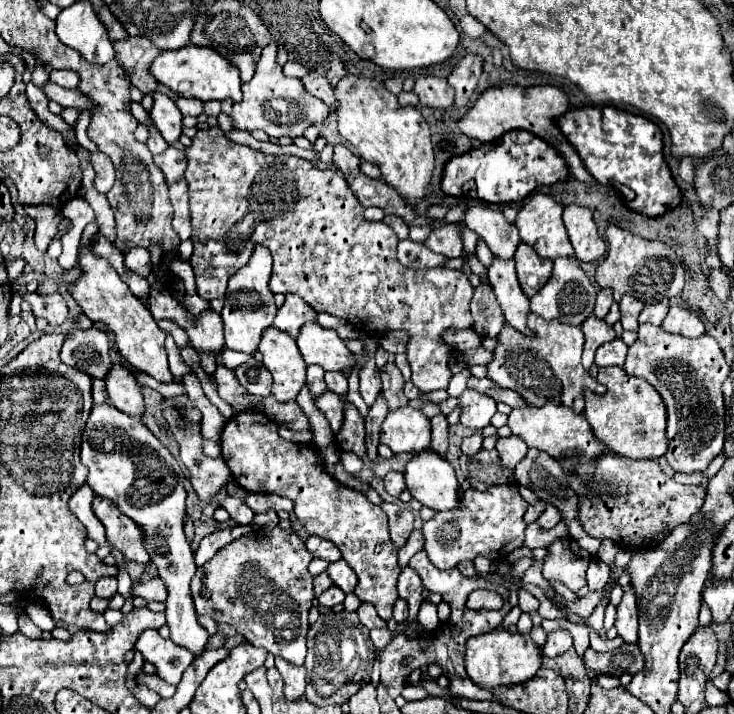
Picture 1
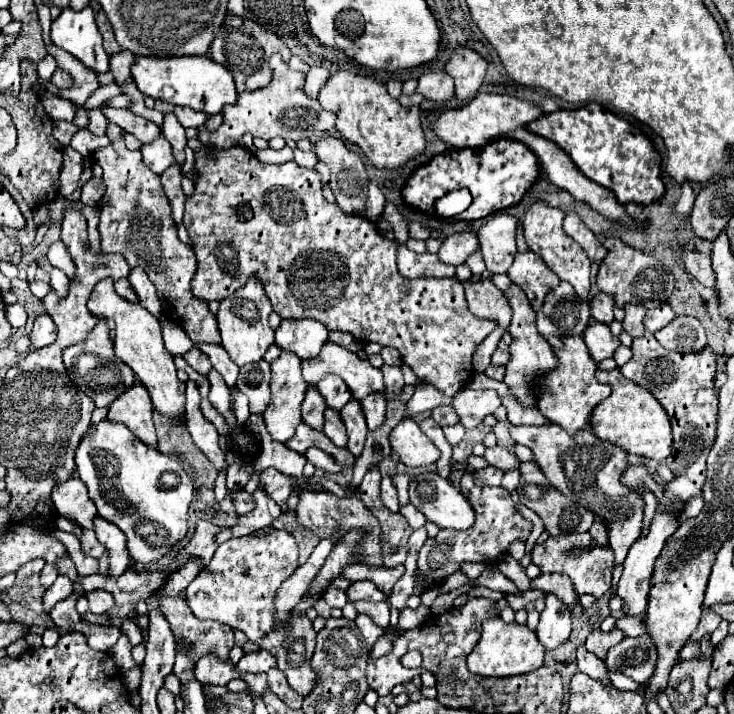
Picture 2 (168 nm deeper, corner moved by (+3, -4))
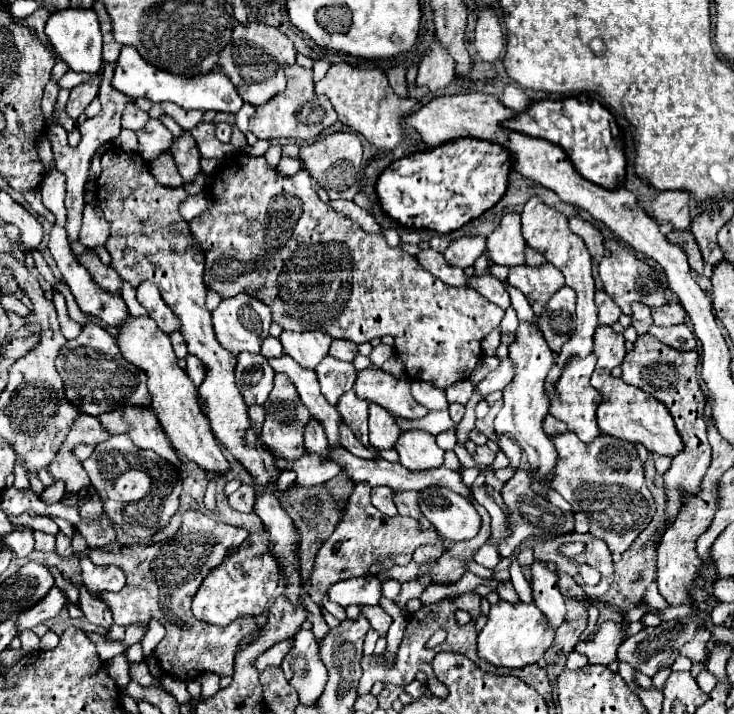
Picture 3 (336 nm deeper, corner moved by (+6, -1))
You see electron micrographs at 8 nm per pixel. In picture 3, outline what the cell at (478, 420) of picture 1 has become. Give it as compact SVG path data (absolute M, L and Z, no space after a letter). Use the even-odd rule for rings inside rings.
M502 360L496 370L492 370L482 382L476 384L476 392L486 398L488 394L496 390L504 390L510 384L510 378L514 378L514 366L510 366L510 360Z

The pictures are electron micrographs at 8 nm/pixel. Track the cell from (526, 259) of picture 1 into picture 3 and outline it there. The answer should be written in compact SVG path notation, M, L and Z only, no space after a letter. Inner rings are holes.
M550 262L542 266L510 266L508 282L524 292L536 316L542 314L550 296L564 286L560 270L556 270Z

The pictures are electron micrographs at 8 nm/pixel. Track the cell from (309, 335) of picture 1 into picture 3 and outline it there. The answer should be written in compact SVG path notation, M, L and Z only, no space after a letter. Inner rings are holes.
M378 366L356 372L354 392L358 398L374 402L392 412L394 416L418 420L428 414L428 410L412 398L408 378L394 378Z

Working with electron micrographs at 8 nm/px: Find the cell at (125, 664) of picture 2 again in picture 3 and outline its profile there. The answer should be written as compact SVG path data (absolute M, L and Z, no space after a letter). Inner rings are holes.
M144 662L130 664L130 678L136 680L140 686L160 686L160 682L154 682L154 678L150 678L150 670L146 670Z

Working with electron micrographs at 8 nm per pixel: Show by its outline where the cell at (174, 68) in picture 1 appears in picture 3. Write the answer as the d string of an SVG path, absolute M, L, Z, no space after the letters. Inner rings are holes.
M124 46L120 52L120 58L116 62L114 78L112 84L116 90L124 92L130 98L148 98L152 102L174 102L182 106L184 110L214 110L214 112L230 112L236 114L244 100L238 96L234 90L234 84L218 70L198 74L198 76L180 76L180 74L170 74L166 70L160 70L152 64L148 64L134 46Z

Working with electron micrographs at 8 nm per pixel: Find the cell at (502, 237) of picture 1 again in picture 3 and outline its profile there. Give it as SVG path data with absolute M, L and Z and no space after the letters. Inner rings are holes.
M504 214L498 228L488 236L486 252L494 264L524 264L524 238L520 232L520 214Z

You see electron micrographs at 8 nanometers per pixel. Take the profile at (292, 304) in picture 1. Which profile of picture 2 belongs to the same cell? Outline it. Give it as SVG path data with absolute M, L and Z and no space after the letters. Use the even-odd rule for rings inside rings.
M285 319L275 331L275 343L289 353L295 353L301 361L313 359L319 355L323 343L327 341L329 331L313 319Z

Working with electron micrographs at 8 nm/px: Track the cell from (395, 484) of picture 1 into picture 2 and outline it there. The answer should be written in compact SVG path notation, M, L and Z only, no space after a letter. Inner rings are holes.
M383 477L381 481L381 503L391 511L397 513L399 511L399 501L397 501L397 489L391 483L391 477Z

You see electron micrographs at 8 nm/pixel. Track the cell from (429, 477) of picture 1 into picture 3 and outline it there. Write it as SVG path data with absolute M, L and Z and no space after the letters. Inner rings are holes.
M446 486L426 488L426 490L420 490L420 494L422 494L422 498L418 500L420 510L432 522L432 526L436 528L436 532L442 538L458 542L458 540L470 540L470 538L474 538L478 534L478 530L480 530L480 516L474 510L474 506L472 506L470 500L466 500L464 496L452 492Z

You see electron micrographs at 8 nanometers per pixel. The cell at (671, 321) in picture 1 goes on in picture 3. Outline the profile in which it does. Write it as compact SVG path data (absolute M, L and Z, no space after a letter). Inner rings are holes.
M678 324L678 326L670 326L670 328L650 326L648 332L652 336L656 336L660 342L664 342L666 346L672 346L676 350L694 350L696 348L696 338L688 324Z

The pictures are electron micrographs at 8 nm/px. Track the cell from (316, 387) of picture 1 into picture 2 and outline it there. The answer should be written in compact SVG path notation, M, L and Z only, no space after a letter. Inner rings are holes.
M315 385L309 387L307 389L307 395L305 395L305 401L303 401L303 407L301 407L303 421L311 429L321 431L323 429L323 423L325 423L325 415L323 415L325 409L327 409L327 405L325 405L325 399L321 397L321 393L315 389Z

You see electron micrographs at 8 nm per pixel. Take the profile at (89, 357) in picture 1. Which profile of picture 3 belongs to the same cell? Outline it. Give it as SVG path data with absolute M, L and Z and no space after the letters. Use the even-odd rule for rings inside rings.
M86 324L74 340L68 340L62 346L56 358L56 368L64 380L66 396L76 402L84 414L98 416L126 404L150 406L146 374L122 358L116 340L98 324Z

